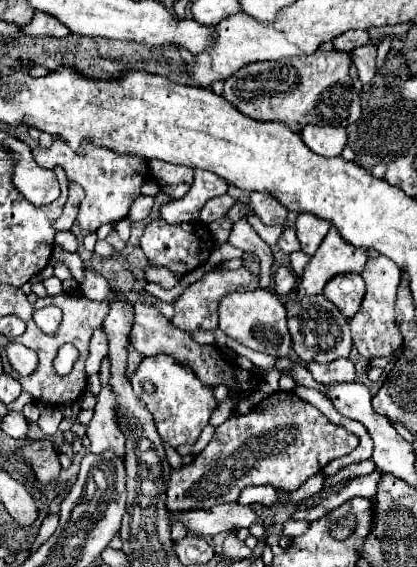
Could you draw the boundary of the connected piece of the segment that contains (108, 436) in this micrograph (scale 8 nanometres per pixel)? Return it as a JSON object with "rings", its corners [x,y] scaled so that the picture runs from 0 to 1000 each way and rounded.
{"rings":[[[261,631],[247,635],[242,646],[242,677],[247,688],[233,698],[233,713],[228,713],[228,730],[218,737],[218,744],[209,748],[209,772],[218,776],[213,794],[237,801],[247,794],[276,794],[276,801],[285,801],[285,808],[300,808],[300,769],[290,765],[285,751],[281,751],[281,737],[276,737],[276,695],[261,684]]]}

